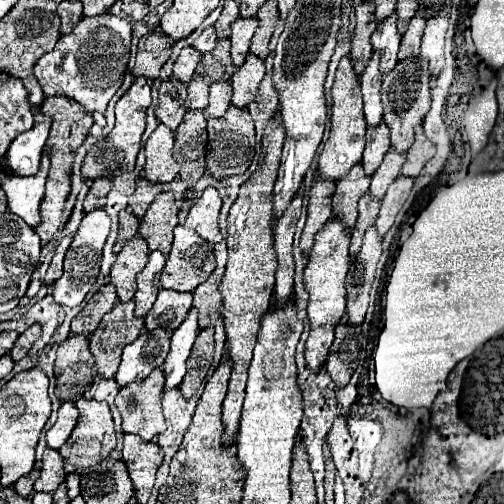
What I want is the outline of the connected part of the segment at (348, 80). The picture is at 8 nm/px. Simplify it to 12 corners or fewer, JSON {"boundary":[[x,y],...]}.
{"boundary":[[352,56],[336,70],[332,130],[318,174],[340,180],[362,156],[366,120]]}

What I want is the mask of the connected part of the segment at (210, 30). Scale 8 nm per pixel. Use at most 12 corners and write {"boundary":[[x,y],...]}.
{"boundary":[[214,26],[204,28],[194,48],[204,54],[216,44]]}

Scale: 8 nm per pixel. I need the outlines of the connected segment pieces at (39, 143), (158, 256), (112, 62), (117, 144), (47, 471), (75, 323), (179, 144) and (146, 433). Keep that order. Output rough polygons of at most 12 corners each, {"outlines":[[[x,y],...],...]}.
{"outlines":[[[40,108],[34,126],[10,144],[6,158],[16,176],[38,172],[52,118]],[[150,252],[146,268],[138,274],[134,296],[136,316],[152,308],[166,258]],[[82,18],[38,60],[44,96],[104,112],[122,84],[130,20]],[[146,78],[116,102],[114,130],[84,156],[82,178],[132,172],[152,104]],[[46,448],[36,492],[54,492],[66,478],[58,450]],[[114,284],[102,286],[72,320],[72,334],[90,336],[118,300]],[[188,110],[174,132],[180,178],[206,172],[206,118]],[[164,372],[120,388],[122,432],[152,442],[166,430]]]}

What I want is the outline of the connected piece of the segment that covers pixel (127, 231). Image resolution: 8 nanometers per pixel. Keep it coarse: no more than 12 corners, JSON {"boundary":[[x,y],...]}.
{"boundary":[[130,208],[120,212],[114,254],[138,232],[140,220]]}

